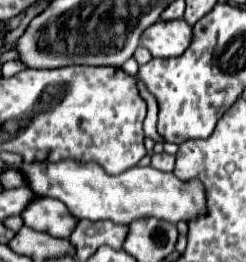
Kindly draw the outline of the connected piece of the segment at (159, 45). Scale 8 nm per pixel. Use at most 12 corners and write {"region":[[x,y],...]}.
{"region":[[158,20],[140,42],[152,56],[172,58],[186,50],[192,26]]}

